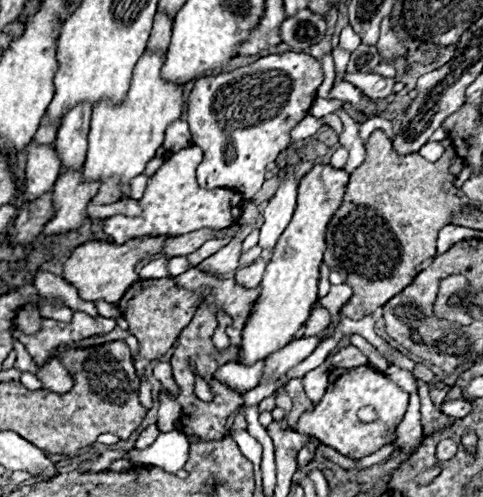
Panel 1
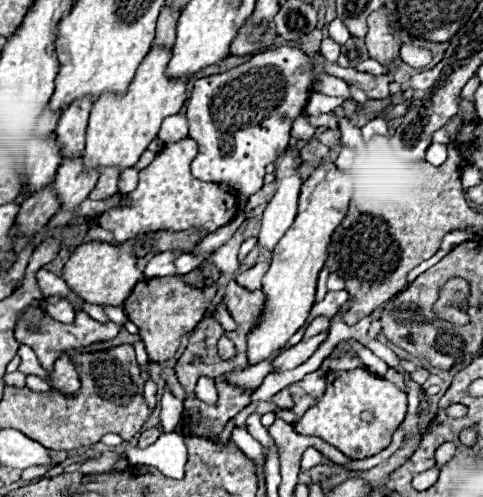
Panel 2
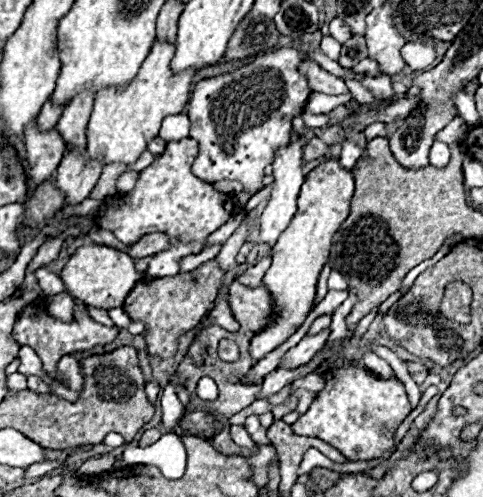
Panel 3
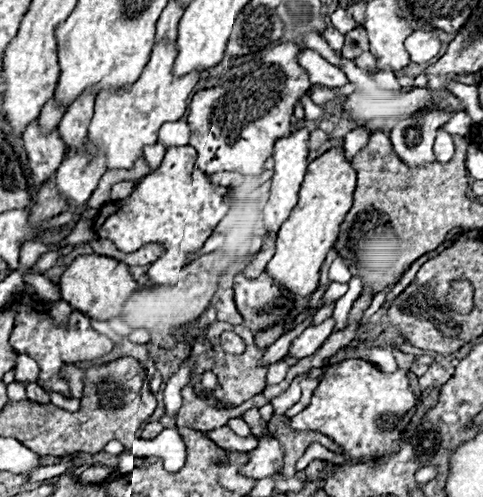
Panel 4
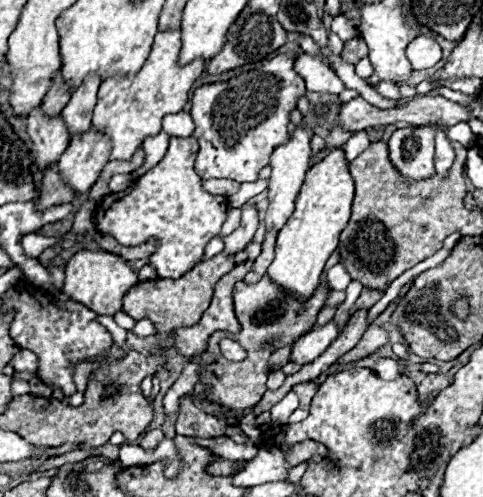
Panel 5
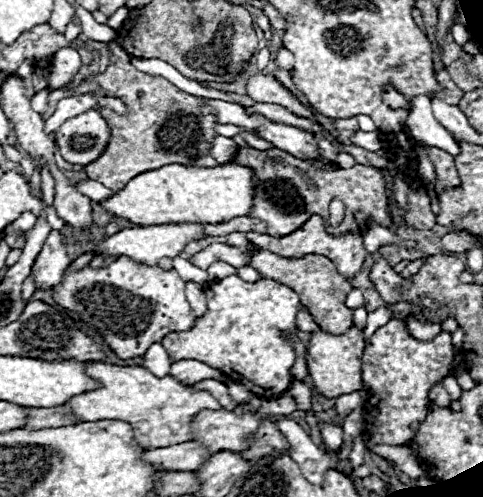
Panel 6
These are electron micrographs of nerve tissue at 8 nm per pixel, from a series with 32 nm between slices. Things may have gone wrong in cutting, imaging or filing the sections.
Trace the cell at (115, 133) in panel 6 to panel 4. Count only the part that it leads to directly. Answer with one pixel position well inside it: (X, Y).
(400, 212)

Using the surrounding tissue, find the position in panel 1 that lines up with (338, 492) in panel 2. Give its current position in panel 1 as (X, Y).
(334, 492)

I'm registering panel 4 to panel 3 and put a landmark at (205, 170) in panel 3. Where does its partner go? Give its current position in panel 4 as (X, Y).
(207, 162)

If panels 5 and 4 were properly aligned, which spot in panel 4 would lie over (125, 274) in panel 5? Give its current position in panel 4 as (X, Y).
(123, 282)

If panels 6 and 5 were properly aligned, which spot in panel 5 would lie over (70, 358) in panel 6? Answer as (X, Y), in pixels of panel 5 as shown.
(220, 46)

